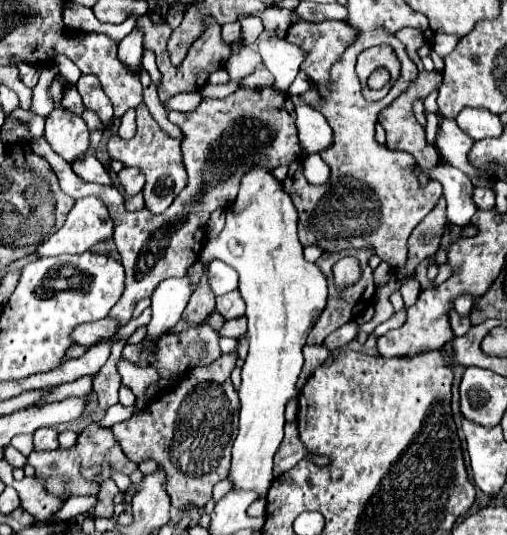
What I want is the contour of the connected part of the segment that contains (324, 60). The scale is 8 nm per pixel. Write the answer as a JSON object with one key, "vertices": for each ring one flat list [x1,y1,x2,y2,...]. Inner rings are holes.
{"vertices":[[323,20,319,24,299,22,289,28,287,40,309,52,307,60,301,64,301,70,305,70,313,82,317,82,321,86,331,86,331,66,335,62,339,62,343,50,347,50,347,46,355,40,355,30,351,30,351,26,347,26,347,22,339,22,339,20]]}

